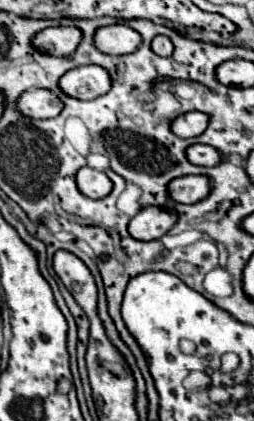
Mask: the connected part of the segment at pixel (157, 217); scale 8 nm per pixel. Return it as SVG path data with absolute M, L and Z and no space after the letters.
M160 206L142 208L128 224L128 232L136 240L156 240L162 238L178 220L174 210L166 210Z

